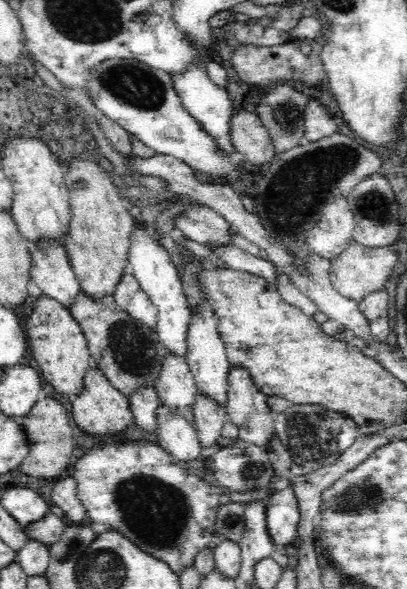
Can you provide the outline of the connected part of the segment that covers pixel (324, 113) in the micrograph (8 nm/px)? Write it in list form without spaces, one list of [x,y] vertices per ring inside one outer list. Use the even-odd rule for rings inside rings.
[[[308,98],[304,109],[305,141],[315,142],[336,133],[337,126],[330,112],[318,99]]]

